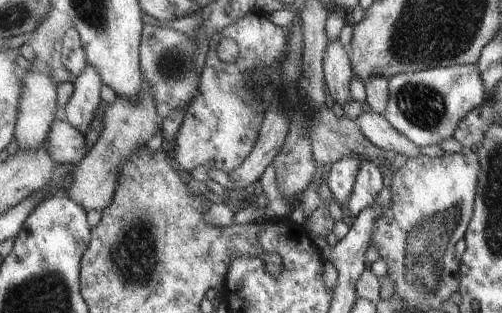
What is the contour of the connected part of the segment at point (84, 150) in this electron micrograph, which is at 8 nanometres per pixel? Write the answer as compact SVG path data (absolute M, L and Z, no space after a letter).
M55 121L51 125L49 149L57 165L79 165L83 159L87 159L93 147L87 145L85 133L79 127L71 125L69 121Z

